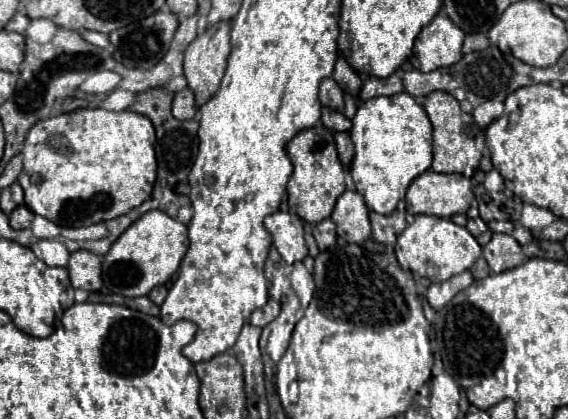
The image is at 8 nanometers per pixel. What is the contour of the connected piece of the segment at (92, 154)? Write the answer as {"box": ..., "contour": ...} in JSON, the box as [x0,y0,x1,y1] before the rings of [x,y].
{"box":[18,107,156,227],"contour":[[[88,107],[42,119],[30,127],[22,149],[24,169],[18,183],[24,189],[24,201],[36,215],[48,217],[56,225],[64,227],[94,225],[120,217],[144,203],[152,193],[152,185],[156,181],[155,142],[152,121],[134,111],[116,113],[100,107]]]}

